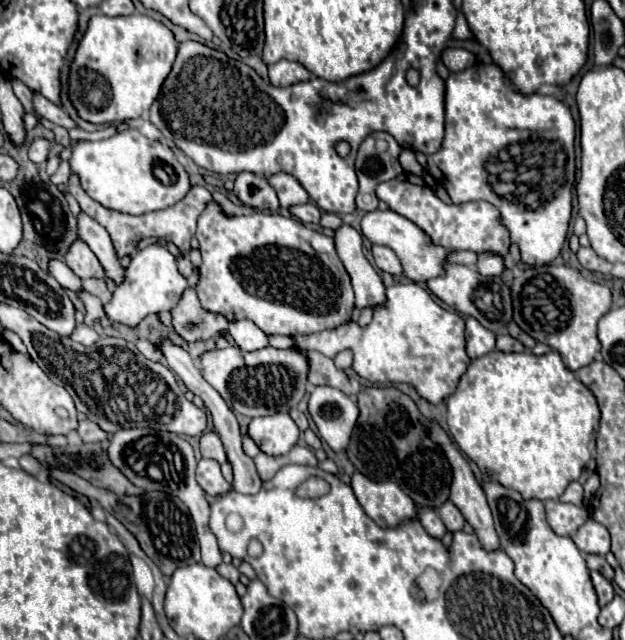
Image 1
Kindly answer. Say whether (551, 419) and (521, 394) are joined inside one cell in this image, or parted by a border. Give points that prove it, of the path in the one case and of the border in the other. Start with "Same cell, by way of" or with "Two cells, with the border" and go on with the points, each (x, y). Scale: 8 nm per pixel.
Same cell, by way of (541, 402)

